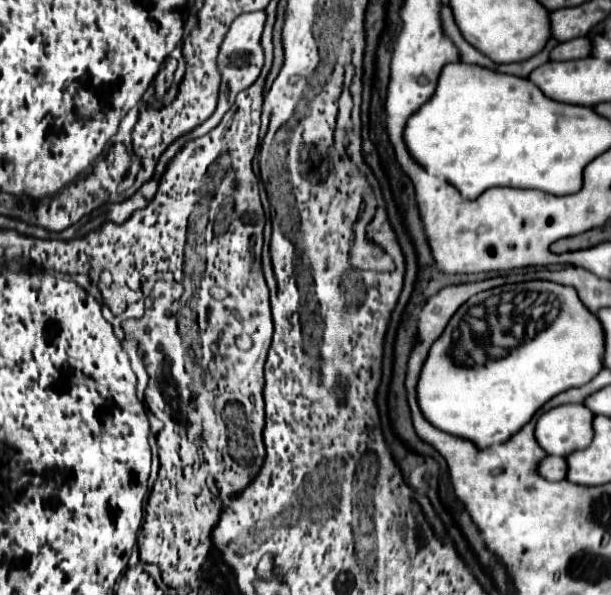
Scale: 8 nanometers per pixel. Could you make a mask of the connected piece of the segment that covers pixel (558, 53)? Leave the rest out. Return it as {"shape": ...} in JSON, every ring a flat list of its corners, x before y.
{"shape":[[573,38,569,42,563,42,559,46,555,46,549,54,549,60,553,62,561,62,561,60,575,60,575,58,585,58,589,56,589,40,587,38]]}

